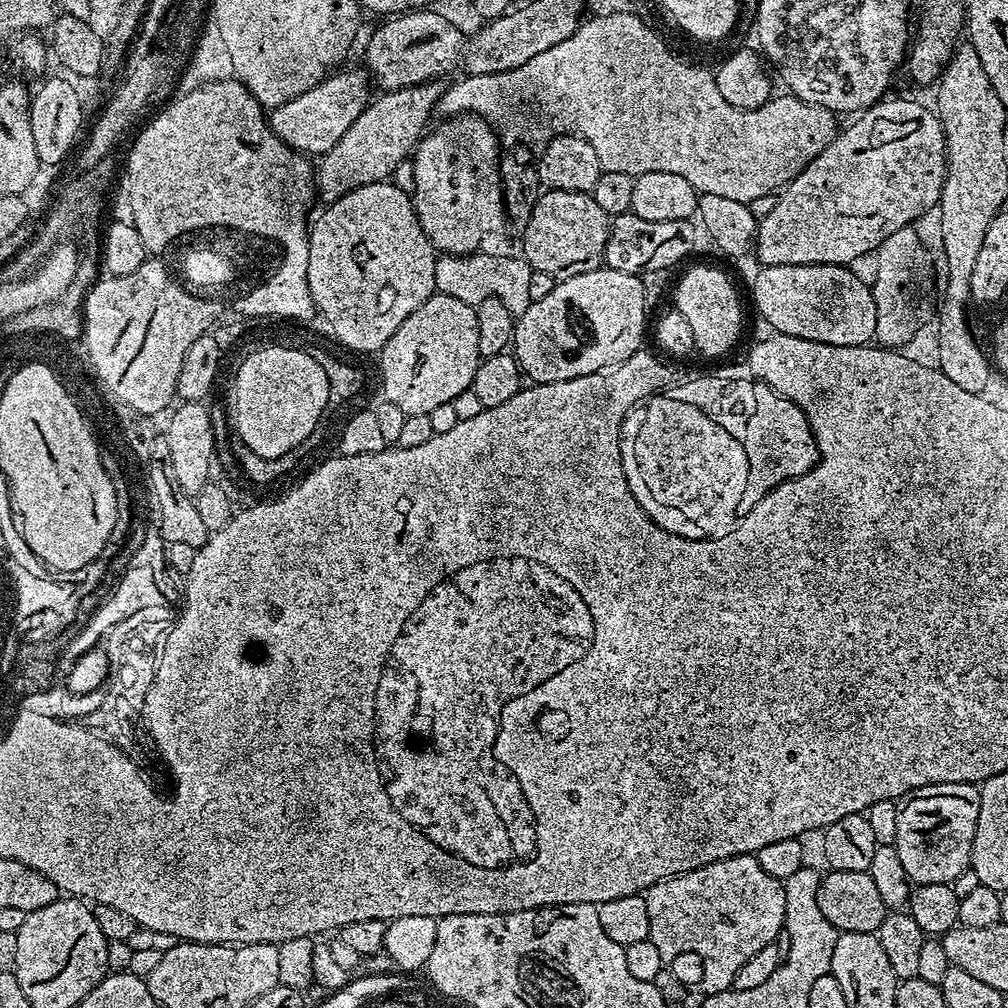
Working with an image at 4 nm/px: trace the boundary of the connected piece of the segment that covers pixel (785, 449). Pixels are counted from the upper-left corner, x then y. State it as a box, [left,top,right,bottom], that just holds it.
[744,389,812,512]

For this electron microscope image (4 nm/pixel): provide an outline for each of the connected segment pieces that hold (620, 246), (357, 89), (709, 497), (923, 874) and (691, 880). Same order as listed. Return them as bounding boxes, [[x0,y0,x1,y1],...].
[[603,210,697,277],[271,71,370,158],[620,394,745,538],[895,784,980,885],[642,854,784,994]]

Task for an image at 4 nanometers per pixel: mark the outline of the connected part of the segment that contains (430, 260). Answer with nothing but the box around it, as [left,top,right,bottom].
[306,183,438,353]

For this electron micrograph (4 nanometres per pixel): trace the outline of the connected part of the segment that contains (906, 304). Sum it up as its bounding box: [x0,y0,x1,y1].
[870,226,934,350]

